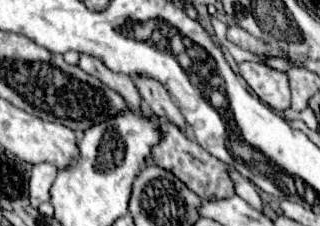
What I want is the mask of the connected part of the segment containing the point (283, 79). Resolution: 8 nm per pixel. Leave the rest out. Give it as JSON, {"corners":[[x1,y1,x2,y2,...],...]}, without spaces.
{"corners":[[243,62,239,64,239,74,249,84,249,88,277,112,283,112,291,106,291,90,285,72,271,70,253,62]]}

